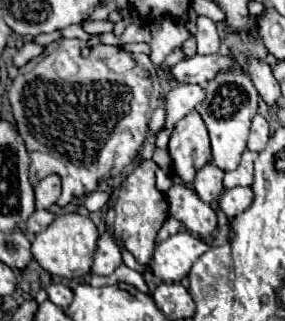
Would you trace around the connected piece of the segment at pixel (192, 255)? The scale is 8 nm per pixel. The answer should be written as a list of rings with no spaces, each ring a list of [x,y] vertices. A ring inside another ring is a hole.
[[[179,231],[165,241],[159,241],[155,247],[151,271],[165,283],[181,281],[187,277],[193,263],[209,249],[199,237],[189,235],[187,231]]]

